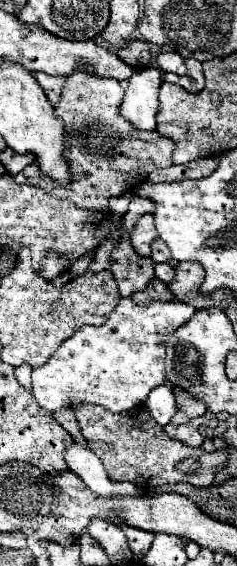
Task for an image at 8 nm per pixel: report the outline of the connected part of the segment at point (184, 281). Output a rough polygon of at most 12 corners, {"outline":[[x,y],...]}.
{"outline":[[179,262],[167,288],[197,310],[213,306],[199,293],[205,272],[199,262]]}

